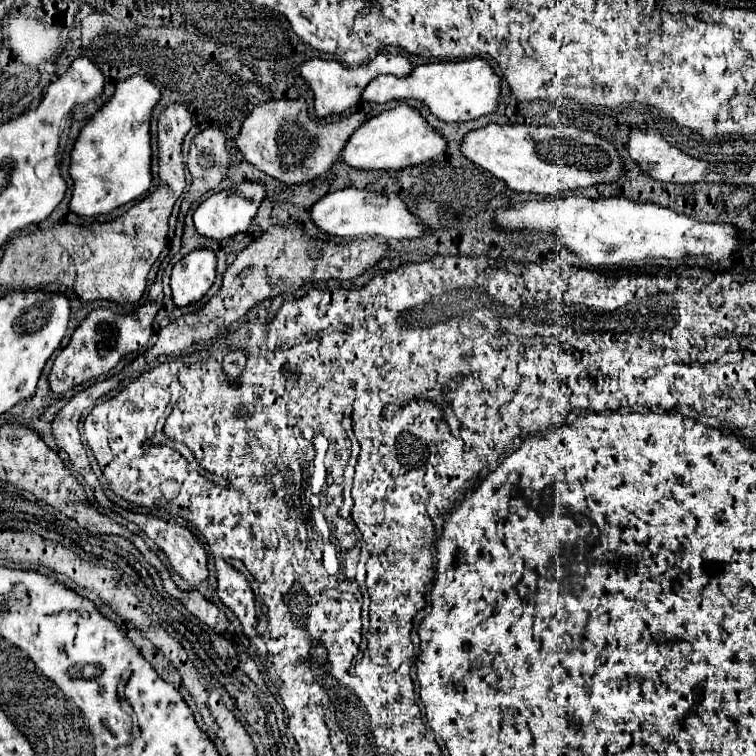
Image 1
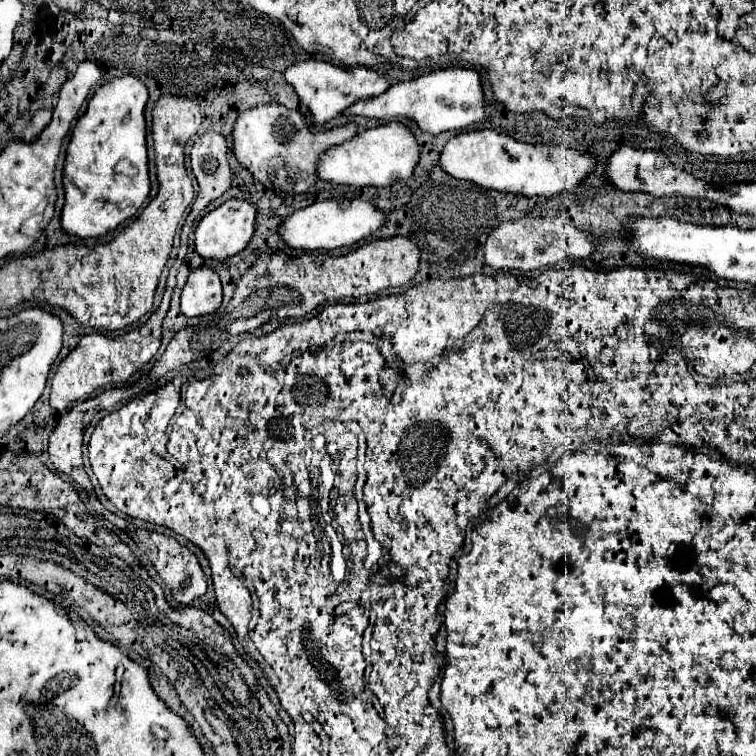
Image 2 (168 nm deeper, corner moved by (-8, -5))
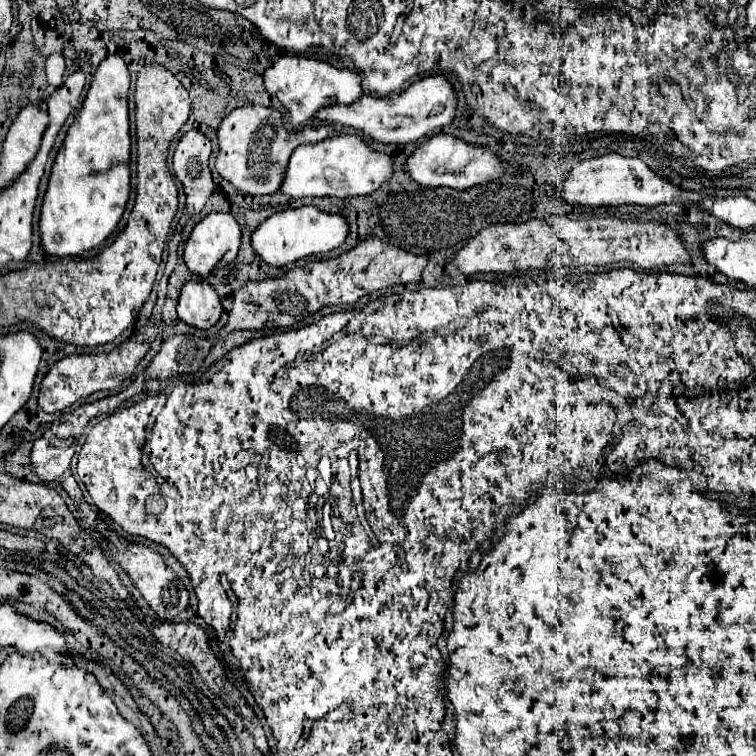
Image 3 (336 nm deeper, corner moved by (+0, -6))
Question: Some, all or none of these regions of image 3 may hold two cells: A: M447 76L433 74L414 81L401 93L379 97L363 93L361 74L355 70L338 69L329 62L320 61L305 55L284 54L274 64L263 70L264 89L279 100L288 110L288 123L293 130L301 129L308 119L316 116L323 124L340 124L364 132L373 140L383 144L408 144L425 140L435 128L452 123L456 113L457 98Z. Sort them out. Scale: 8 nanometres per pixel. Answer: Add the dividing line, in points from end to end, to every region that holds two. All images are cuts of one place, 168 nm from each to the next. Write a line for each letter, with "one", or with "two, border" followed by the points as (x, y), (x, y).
A: two, border (363, 93), (350, 104), (332, 103), (329, 106), (322, 107), (315, 115)

